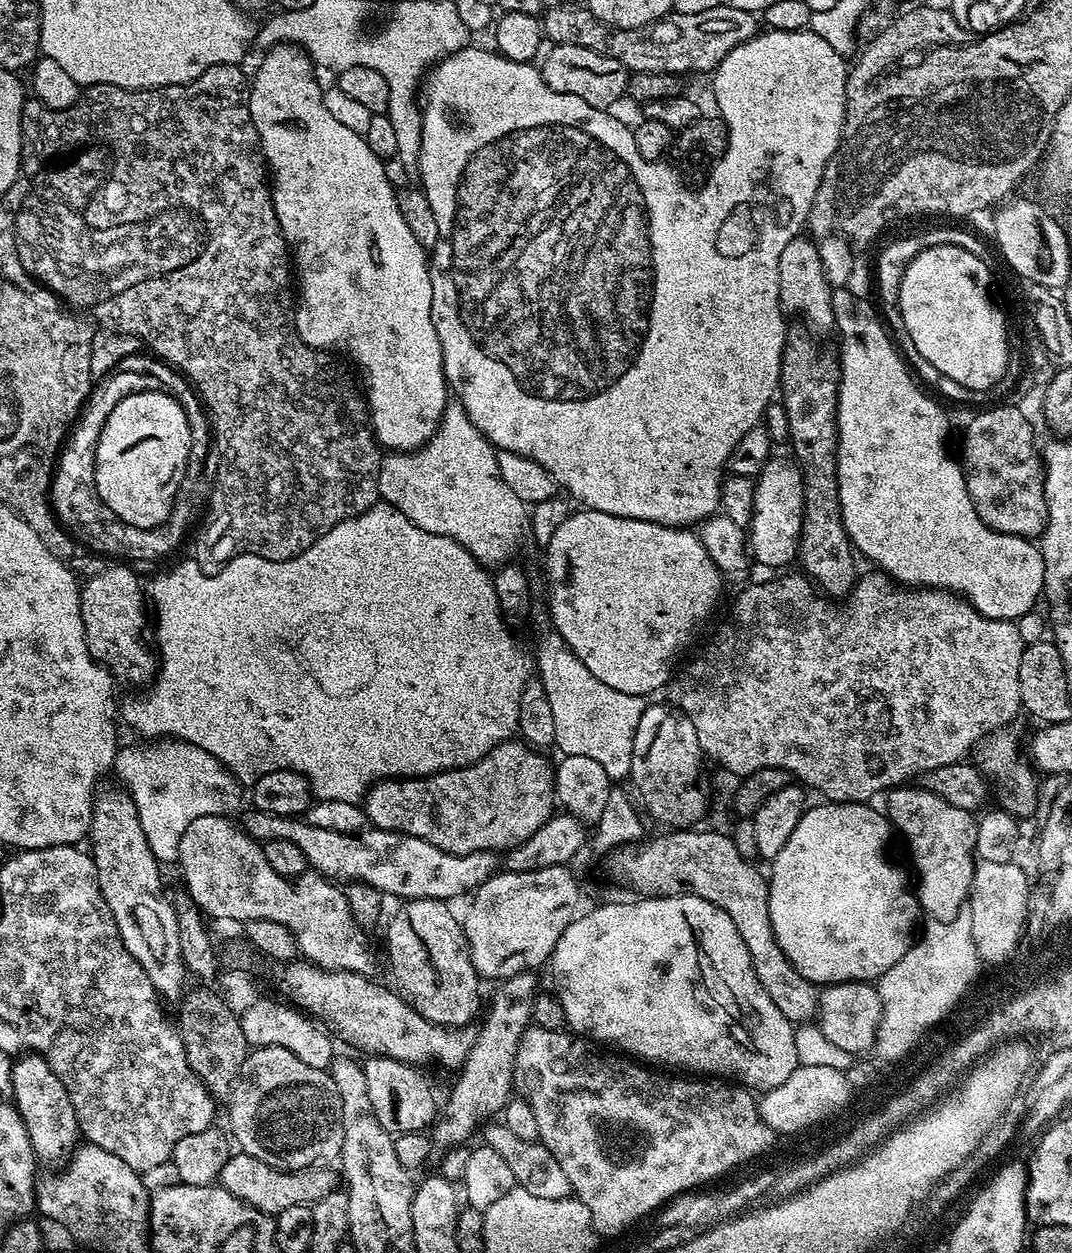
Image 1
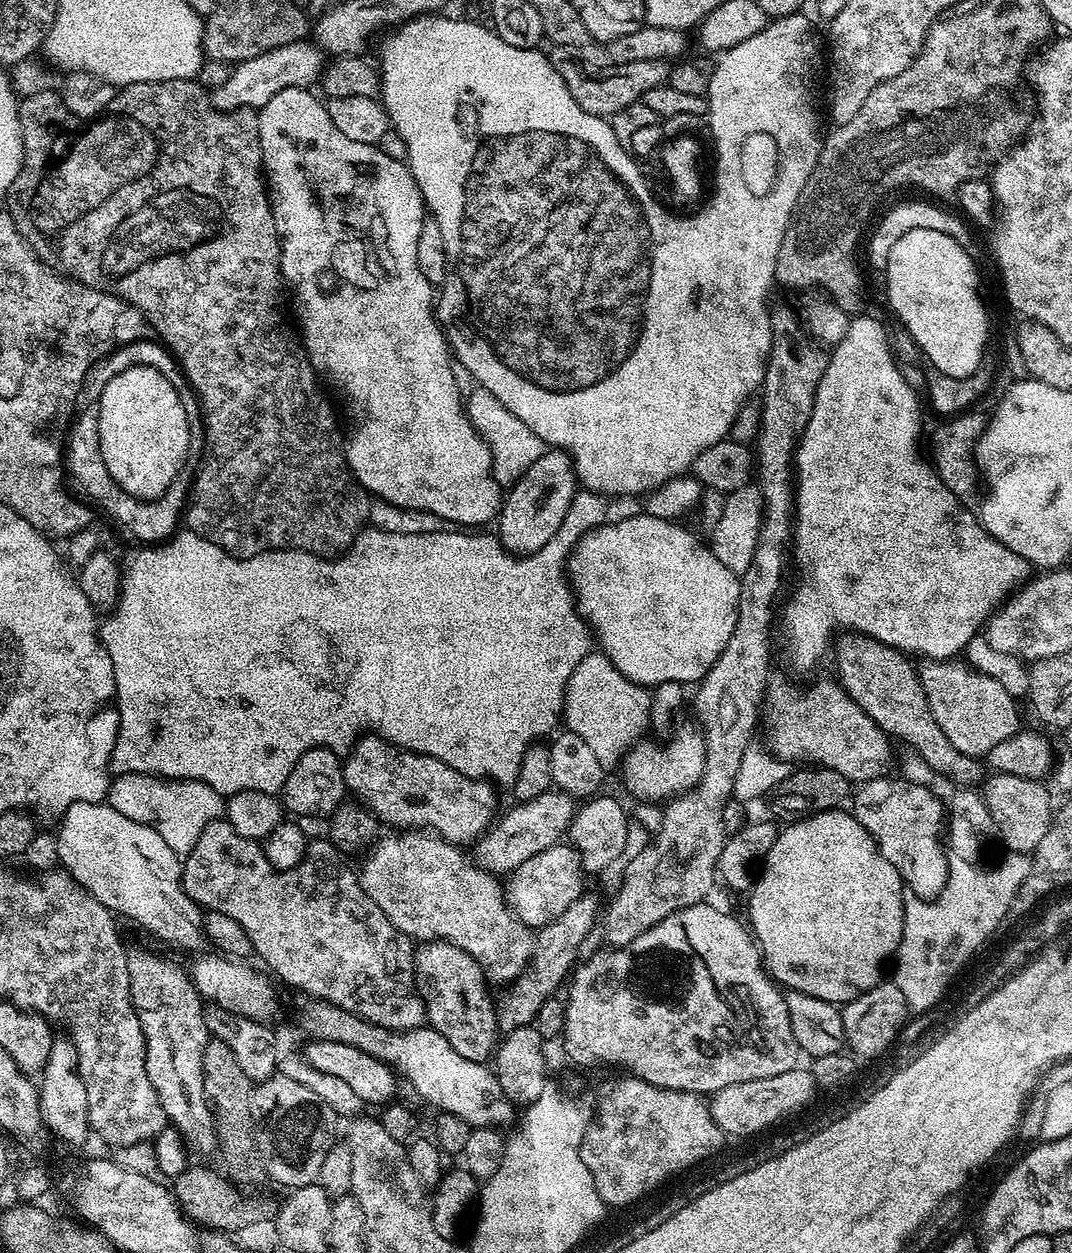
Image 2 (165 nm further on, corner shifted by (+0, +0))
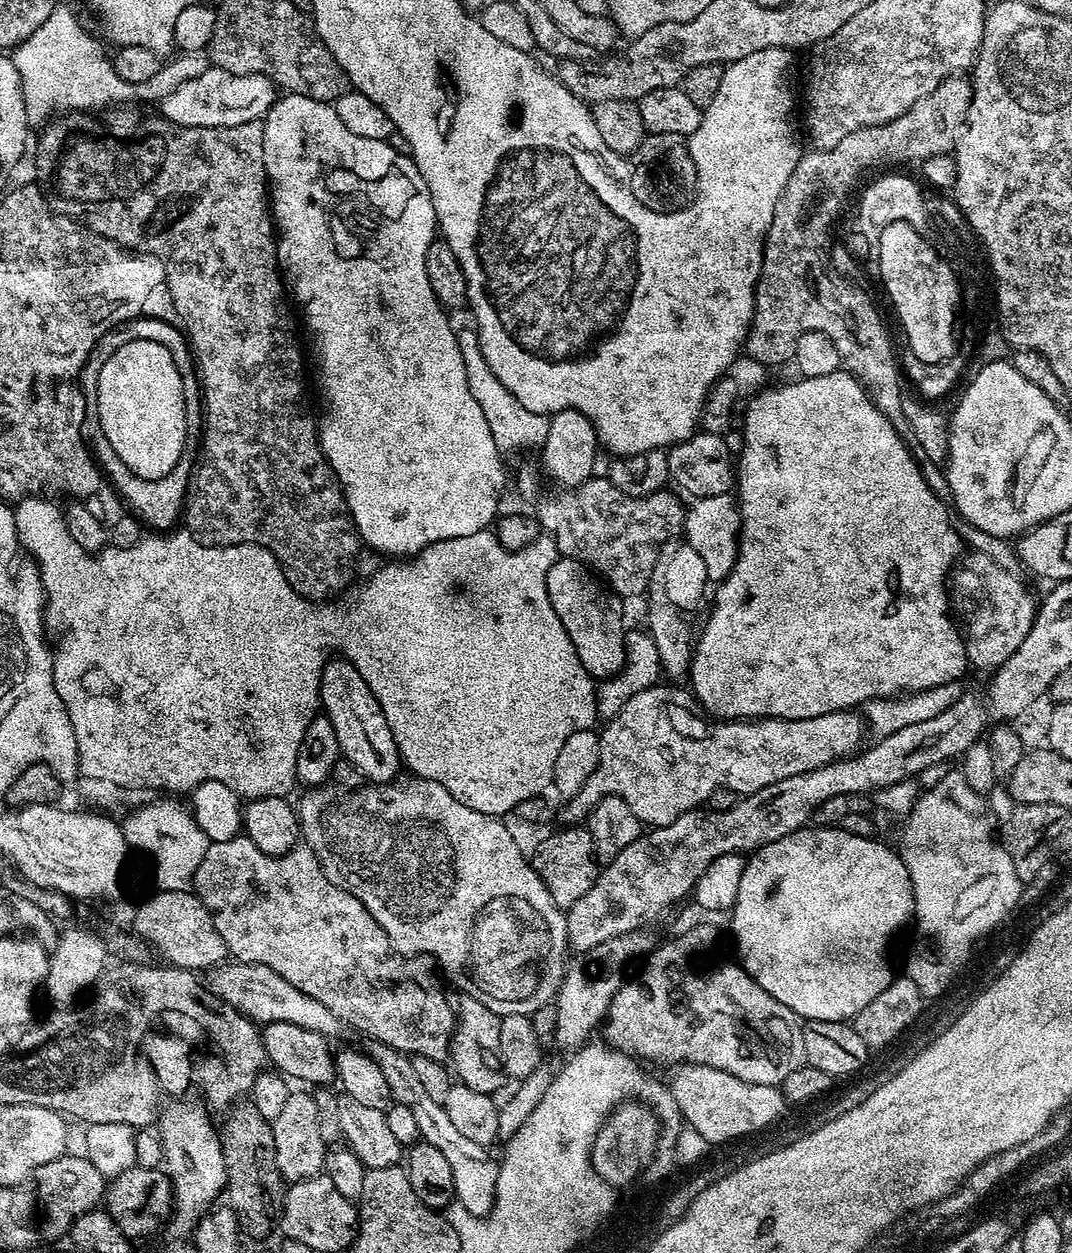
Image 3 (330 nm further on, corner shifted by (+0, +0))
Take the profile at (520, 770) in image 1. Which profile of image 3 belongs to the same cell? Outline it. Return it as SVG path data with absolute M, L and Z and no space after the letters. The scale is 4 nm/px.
M332 658L324 665L320 675L320 702L328 720L338 734L340 755L365 770L366 777L372 782L392 782L397 779L396 771L402 763L400 741L390 730L386 714L366 678L347 658Z

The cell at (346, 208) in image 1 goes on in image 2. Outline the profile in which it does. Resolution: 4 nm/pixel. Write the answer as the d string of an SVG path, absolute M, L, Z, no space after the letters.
M307 88L282 90L282 94L274 94L274 98L270 98L270 102L259 109L260 153L264 159L262 168L266 173L266 187L272 202L276 233L280 235L280 274L287 287L288 284L292 287L292 292L300 303L299 331L302 333L308 361L317 373L324 375L325 372L358 407L364 408L360 412L360 425L353 430L352 436L350 432L346 440L348 469L375 499L385 500L388 504L415 512L429 512L452 526L488 524L491 520L493 523L502 503L502 487L492 473L491 452L487 442L476 432L465 412L465 401L462 399L462 392L460 396L460 384L456 381L457 369L448 346L448 337L444 335L444 329L434 311L434 285L426 282L426 278L422 278L422 270L418 270L418 234L426 219L426 205L422 194L405 161L388 158L375 144L354 142L346 138L346 134L341 134L338 126L330 122L325 101L319 95L316 97L311 96L312 94Z

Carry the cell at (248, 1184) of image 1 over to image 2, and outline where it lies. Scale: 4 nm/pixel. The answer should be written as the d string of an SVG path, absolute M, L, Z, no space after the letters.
M189 1166L181 1176L175 1177L174 1195L190 1220L212 1230L239 1230L245 1225L265 1219L273 1211L274 1204L268 1200L255 1200L252 1196L243 1196L241 1189L223 1171L211 1172L208 1168Z

